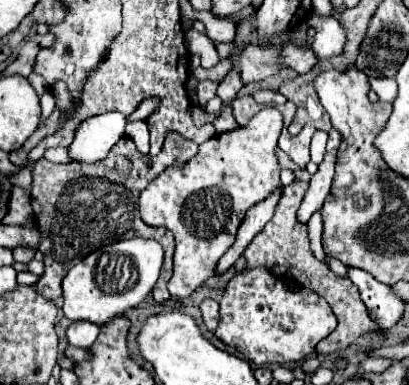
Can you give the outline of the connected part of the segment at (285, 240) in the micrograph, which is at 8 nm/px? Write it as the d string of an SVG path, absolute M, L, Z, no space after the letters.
M293 180L293 184L285 186L281 192L281 198L275 206L275 216L271 218L271 222L251 240L251 244L245 248L245 260L247 260L247 268L267 268L271 270L277 278L287 280L289 276L289 266L291 266L291 284L295 286L303 286L313 290L315 294L323 296L333 314L337 316L337 328L323 340L317 344L317 352L319 354L333 354L339 352L347 346L351 346L351 342L355 338L359 338L365 332L373 332L377 330L377 324L369 318L365 304L359 298L359 290L357 286L353 286L353 282L349 282L349 278L339 278L331 272L331 268L323 262L319 262L311 248L309 248L309 238L307 238L307 226L297 222L297 208L301 206L301 198L305 196L309 182L301 182L301 180Z

